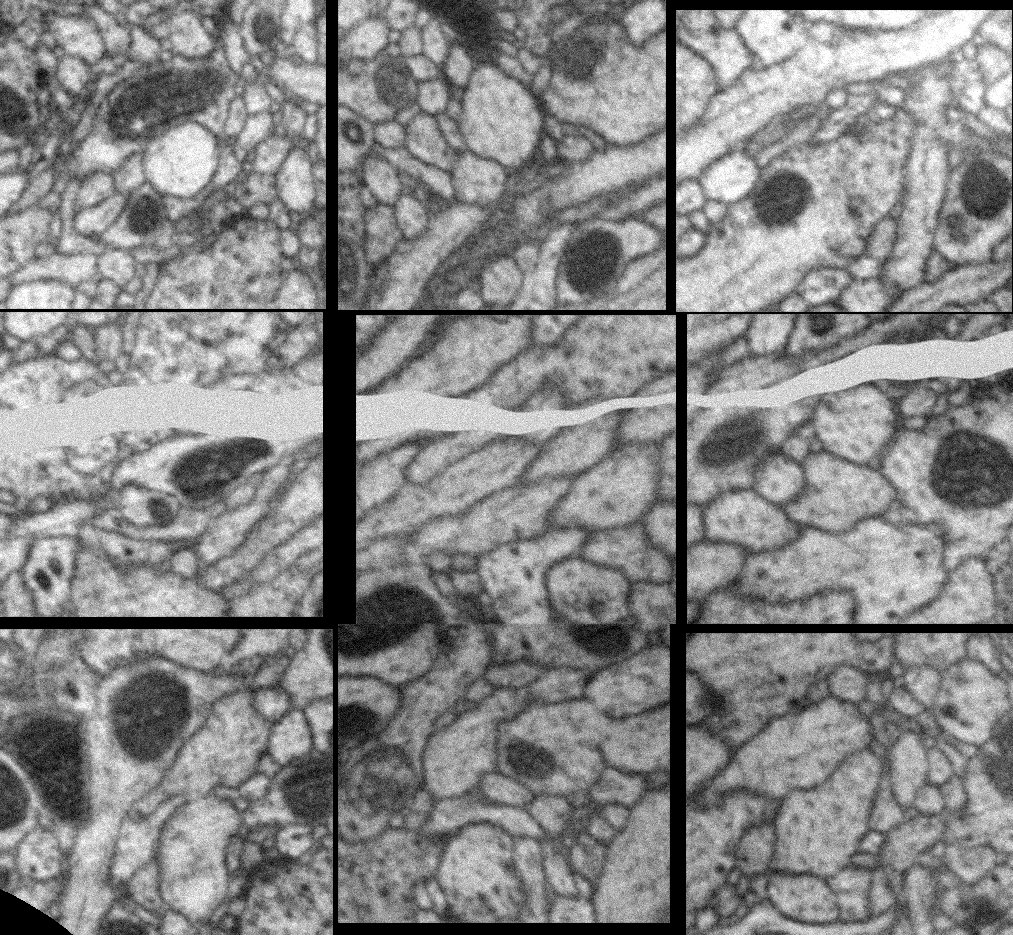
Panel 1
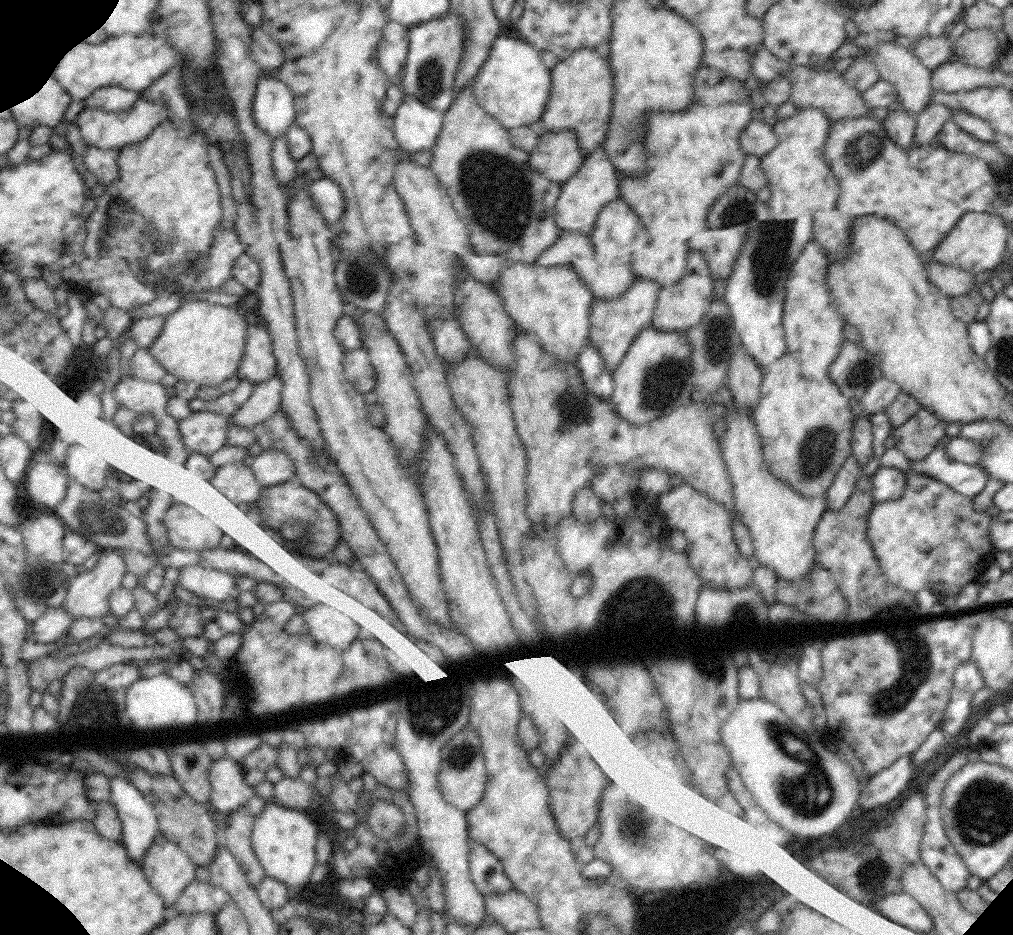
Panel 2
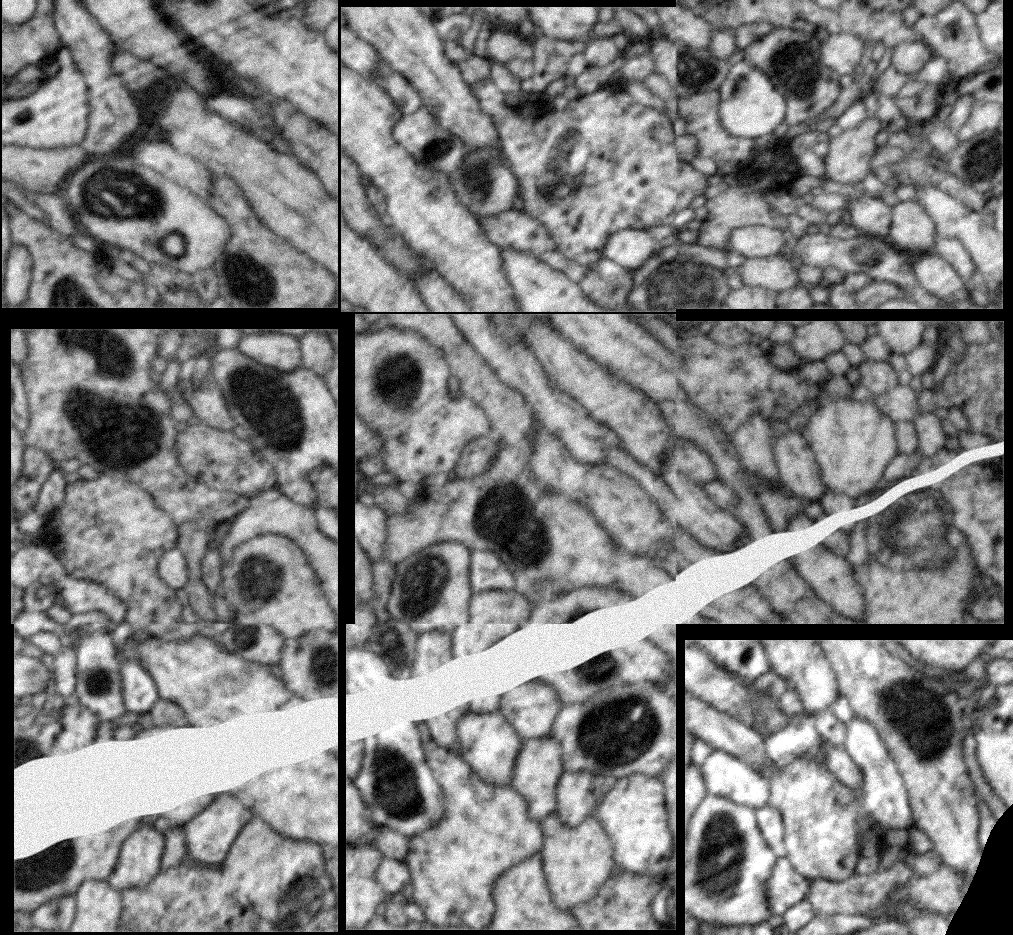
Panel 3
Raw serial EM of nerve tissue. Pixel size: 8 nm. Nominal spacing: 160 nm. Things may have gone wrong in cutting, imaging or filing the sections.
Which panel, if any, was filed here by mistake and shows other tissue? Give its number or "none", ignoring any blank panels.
none

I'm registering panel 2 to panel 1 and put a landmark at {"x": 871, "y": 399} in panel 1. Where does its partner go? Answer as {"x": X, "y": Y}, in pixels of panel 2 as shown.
{"x": 487, "y": 58}

